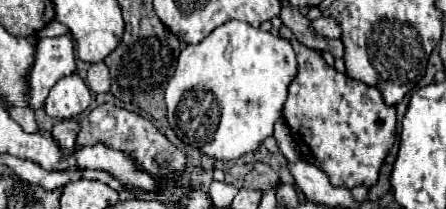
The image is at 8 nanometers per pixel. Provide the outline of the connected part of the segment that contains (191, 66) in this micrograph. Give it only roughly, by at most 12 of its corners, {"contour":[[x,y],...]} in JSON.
{"contour":[[227,21],[181,51],[177,137],[221,161],[281,119],[287,39]]}

